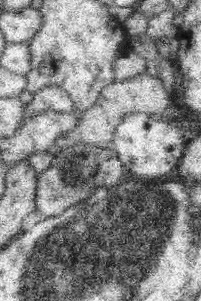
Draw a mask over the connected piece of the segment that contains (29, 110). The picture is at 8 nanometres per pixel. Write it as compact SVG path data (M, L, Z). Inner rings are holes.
M45 86L41 88L38 92L33 93L33 101L30 104L23 104L23 108L24 117L29 118L35 118L35 116L39 116L43 112L47 112L47 114L61 112L61 114L73 114L75 116L75 124L69 130L57 134L53 138L53 142L65 133L72 131L77 126L79 118L81 118L80 111L74 108L74 102L69 96L69 91L59 86Z

